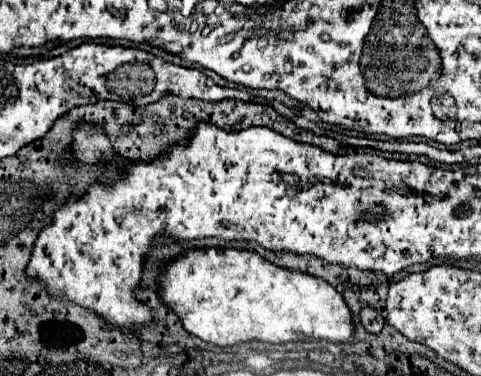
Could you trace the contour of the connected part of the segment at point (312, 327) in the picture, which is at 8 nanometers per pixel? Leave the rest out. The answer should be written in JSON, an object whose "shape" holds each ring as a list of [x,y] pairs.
{"shape":[[[247,249],[189,251],[167,265],[159,293],[191,335],[219,347],[245,341],[285,345],[301,339],[349,343],[355,333],[345,299],[325,279],[281,269]]]}

